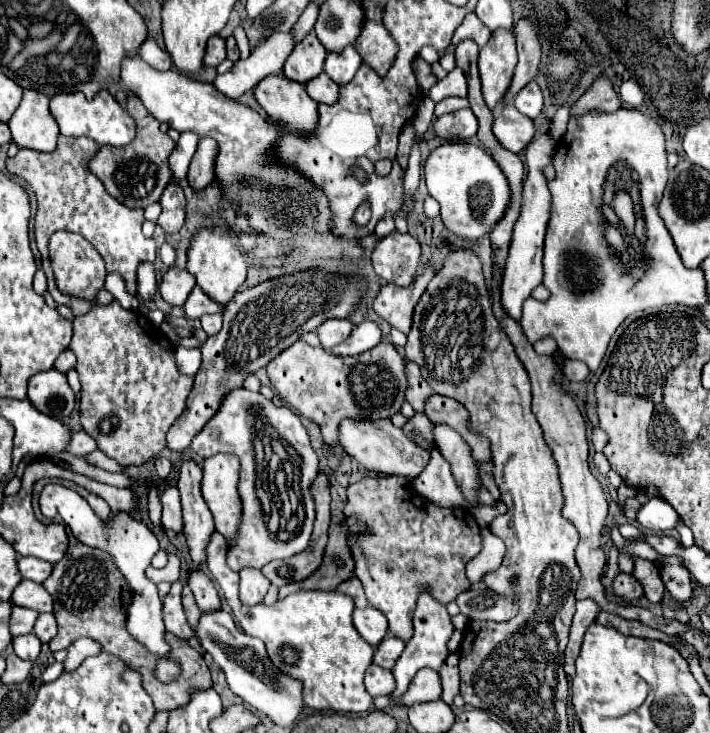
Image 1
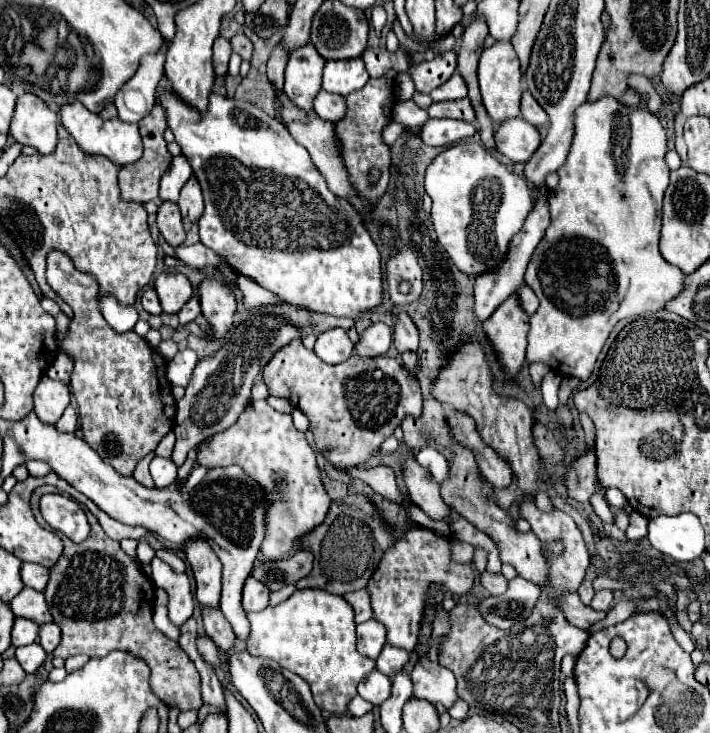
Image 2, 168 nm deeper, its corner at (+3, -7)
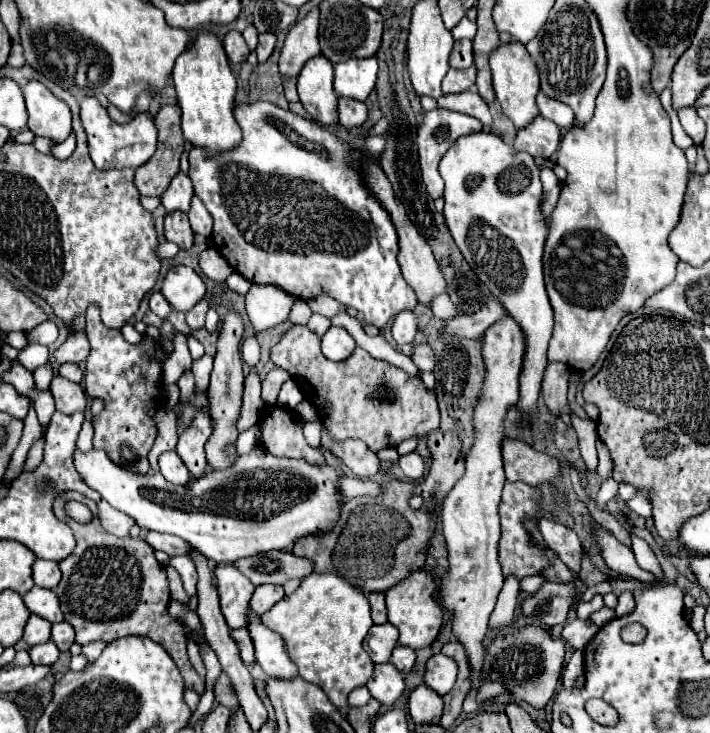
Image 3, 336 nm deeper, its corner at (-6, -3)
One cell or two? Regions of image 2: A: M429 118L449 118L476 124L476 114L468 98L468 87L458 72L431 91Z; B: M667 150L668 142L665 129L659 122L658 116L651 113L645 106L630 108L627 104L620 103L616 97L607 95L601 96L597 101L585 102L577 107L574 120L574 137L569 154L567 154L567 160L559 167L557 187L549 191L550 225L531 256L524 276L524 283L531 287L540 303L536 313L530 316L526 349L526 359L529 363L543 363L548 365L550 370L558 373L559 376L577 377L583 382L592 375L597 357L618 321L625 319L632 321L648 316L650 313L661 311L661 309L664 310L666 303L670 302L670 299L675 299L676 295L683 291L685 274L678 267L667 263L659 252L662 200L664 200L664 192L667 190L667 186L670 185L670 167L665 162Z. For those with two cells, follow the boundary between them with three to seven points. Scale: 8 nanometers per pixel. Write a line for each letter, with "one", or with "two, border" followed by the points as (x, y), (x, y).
A: two, border (467, 97), (449, 100), (432, 102)
B: one

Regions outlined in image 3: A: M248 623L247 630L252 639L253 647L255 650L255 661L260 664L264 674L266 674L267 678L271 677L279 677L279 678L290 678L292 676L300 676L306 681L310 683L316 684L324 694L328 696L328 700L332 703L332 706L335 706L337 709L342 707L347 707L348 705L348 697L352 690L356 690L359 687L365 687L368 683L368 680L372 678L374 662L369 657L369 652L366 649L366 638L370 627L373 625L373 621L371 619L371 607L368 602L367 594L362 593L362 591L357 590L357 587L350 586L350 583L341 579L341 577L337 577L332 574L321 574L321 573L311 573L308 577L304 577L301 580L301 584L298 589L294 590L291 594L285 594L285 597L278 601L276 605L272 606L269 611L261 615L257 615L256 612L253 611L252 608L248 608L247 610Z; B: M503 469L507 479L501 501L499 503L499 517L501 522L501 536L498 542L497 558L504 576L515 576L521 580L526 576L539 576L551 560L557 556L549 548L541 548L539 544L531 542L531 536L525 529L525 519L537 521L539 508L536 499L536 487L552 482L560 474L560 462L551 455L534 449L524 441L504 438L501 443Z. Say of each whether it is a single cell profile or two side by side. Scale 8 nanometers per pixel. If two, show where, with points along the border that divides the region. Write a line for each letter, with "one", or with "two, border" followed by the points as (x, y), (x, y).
A: two, border (261, 616), (260, 620), (283, 641), (285, 652), (299, 675)
B: two, border (507, 482), (520, 481), (535, 489)

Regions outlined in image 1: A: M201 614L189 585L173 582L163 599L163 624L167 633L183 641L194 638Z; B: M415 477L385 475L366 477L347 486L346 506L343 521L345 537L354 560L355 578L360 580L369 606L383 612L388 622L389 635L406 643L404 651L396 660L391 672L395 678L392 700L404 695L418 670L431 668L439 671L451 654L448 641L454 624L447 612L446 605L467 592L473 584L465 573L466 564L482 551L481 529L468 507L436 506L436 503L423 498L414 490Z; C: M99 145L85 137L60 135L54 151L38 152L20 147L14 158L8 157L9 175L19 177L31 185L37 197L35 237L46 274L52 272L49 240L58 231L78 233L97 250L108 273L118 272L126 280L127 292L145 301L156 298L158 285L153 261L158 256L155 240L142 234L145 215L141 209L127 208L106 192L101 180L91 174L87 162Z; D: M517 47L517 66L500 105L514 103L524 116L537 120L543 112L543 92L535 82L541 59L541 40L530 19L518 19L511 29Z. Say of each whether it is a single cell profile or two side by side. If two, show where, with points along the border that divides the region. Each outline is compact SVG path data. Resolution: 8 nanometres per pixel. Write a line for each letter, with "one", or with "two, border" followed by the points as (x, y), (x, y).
A: two, border (183, 586), (180, 593), (182, 611), (194, 629)
B: two, border (445, 607), (428, 592), (424, 591), (416, 600), (412, 613), (412, 634), (407, 643)
C: two, border (152, 261), (145, 260), (137, 266), (135, 274), (137, 294)
D: two, border (534, 79), (528, 81), (517, 92), (513, 100), (514, 102)

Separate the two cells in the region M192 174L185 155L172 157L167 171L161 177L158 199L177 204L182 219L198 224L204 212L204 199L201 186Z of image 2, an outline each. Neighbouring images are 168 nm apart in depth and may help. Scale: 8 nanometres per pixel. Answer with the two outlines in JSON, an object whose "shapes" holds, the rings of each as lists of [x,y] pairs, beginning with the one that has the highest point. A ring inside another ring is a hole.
{"shapes":[[[[180,154],[172,157],[171,163],[160,180],[158,189],[158,199],[162,201],[172,201],[177,203],[180,197],[180,191],[187,183],[188,179],[192,177],[193,170],[188,163],[185,155]]],[[[194,176],[188,179],[180,191],[179,200],[176,203],[182,219],[188,219],[193,224],[198,224],[199,218],[204,212],[204,199],[197,179]]]]}

